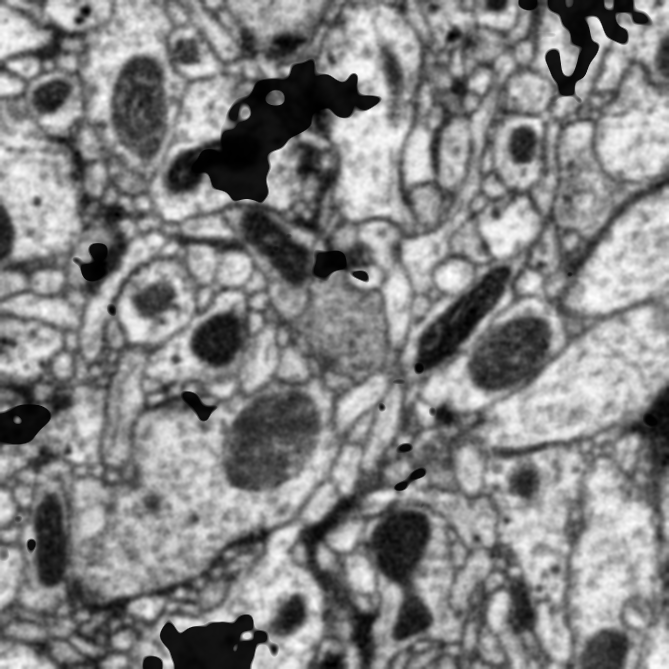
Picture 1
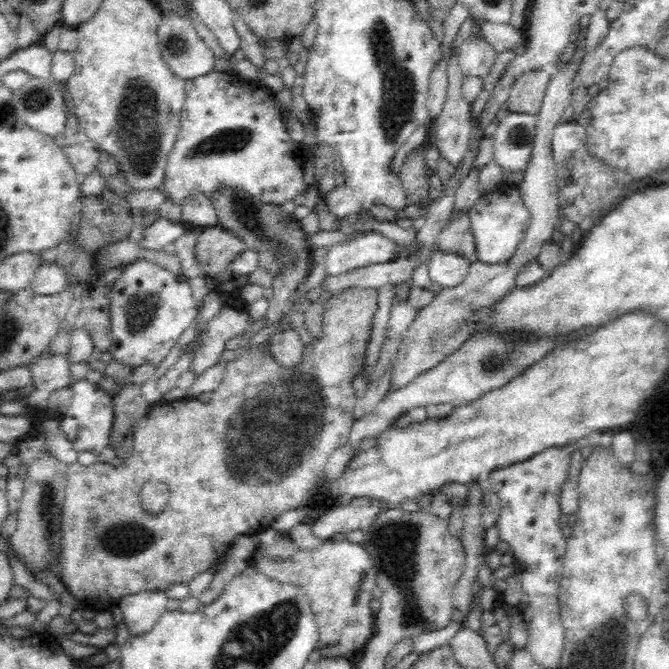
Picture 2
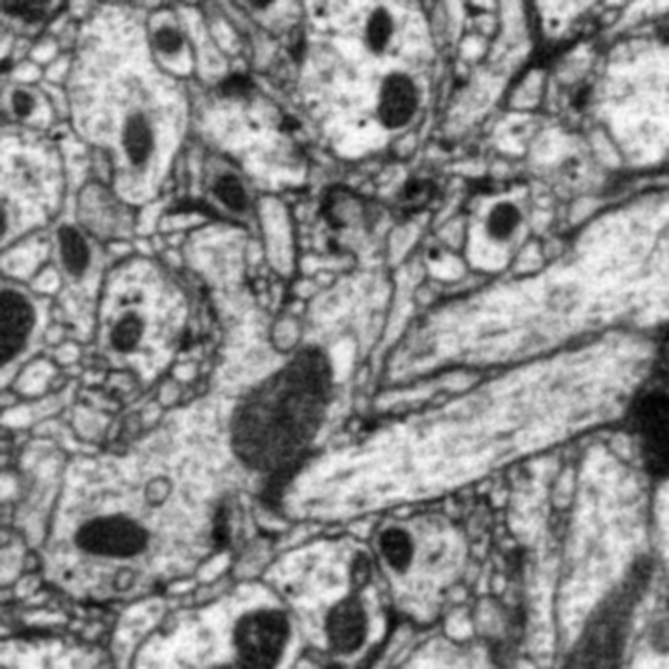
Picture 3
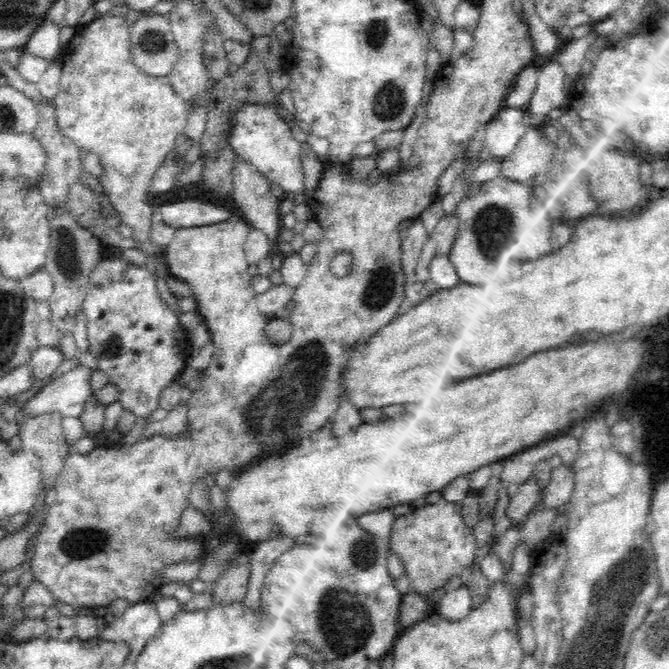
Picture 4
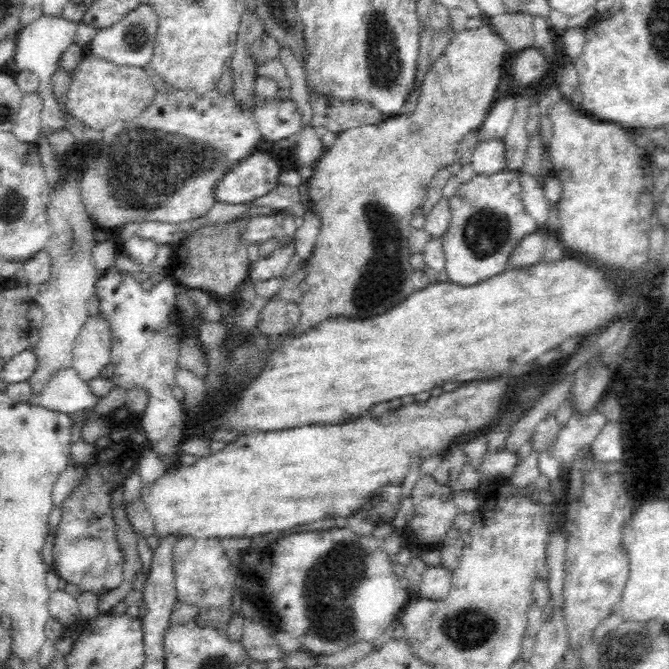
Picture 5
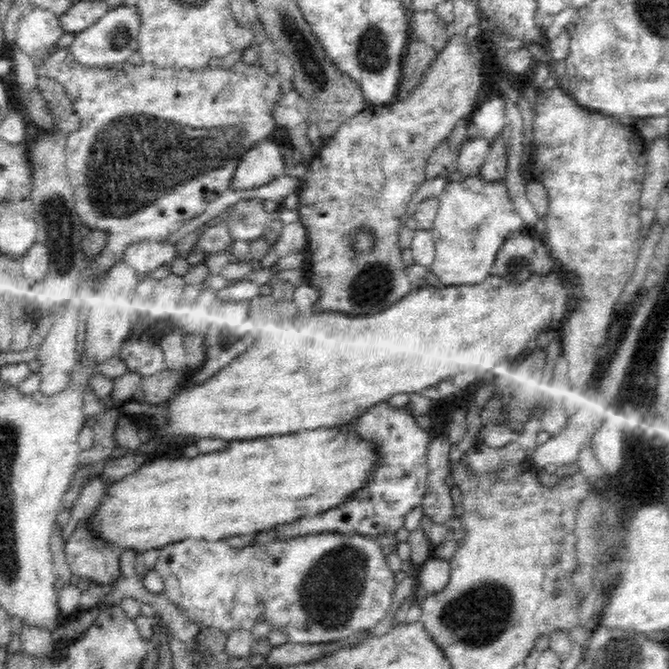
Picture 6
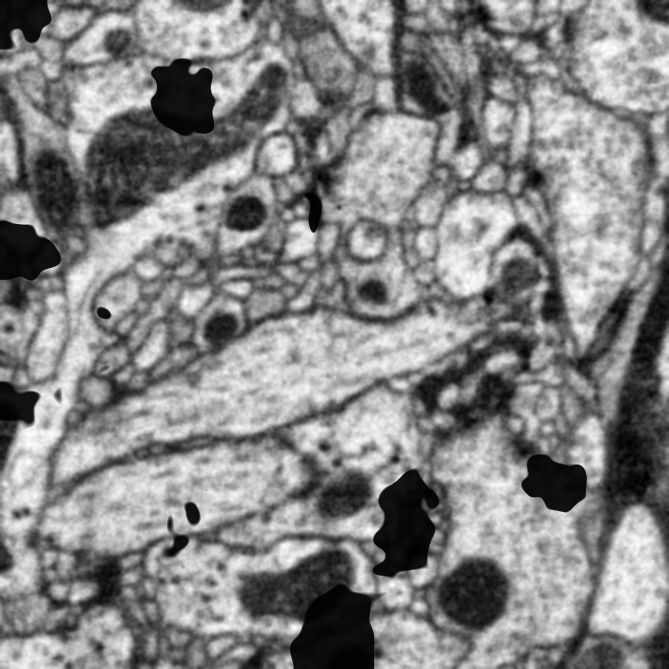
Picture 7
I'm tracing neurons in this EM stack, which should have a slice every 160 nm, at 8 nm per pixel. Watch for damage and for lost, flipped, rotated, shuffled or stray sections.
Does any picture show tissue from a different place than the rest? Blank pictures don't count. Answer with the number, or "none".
none

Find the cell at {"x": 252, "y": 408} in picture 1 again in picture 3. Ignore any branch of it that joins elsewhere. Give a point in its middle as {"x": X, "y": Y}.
{"x": 264, "y": 406}

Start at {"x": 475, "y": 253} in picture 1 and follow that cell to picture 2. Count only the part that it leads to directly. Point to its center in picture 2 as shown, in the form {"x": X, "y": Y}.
{"x": 457, "y": 236}

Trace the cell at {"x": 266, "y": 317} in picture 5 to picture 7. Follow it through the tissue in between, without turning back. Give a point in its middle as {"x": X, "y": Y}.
{"x": 261, "y": 304}

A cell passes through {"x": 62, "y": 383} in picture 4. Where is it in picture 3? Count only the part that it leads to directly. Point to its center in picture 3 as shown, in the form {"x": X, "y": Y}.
{"x": 27, "y": 413}

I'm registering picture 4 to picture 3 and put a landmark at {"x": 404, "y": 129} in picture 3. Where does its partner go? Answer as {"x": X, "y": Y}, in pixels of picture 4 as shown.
{"x": 400, "y": 135}

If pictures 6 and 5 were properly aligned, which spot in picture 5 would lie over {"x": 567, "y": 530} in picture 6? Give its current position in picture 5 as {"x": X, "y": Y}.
{"x": 561, "y": 529}

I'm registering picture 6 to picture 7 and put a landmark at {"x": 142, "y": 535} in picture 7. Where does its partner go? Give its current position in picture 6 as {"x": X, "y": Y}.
{"x": 148, "y": 536}

